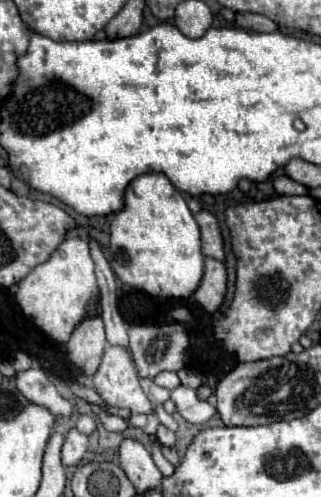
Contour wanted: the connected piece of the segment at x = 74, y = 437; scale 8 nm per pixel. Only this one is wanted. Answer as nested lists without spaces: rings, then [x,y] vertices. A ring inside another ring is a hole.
[[[76,428],[68,430],[64,446],[62,446],[62,464],[64,466],[72,466],[78,464],[82,460],[82,456],[88,450],[88,436],[78,432]]]

